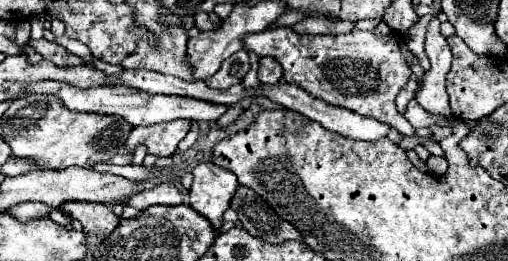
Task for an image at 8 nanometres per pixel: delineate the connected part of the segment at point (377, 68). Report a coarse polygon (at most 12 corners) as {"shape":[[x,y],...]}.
{"shape":[[386,22],[342,36],[266,28],[246,50],[284,80],[394,126],[412,68]]}

